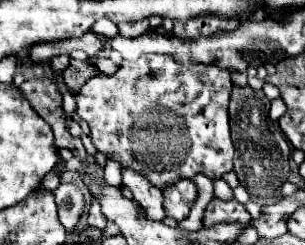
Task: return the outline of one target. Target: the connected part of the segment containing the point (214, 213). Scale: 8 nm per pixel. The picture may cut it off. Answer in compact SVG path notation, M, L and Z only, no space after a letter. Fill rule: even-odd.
M213 198L203 214L203 226L205 228L211 228L215 224L221 224L221 222L231 222L231 224L241 224L245 226L247 222L251 220L251 214L245 210L243 204L239 204L237 200L219 200L219 198Z

